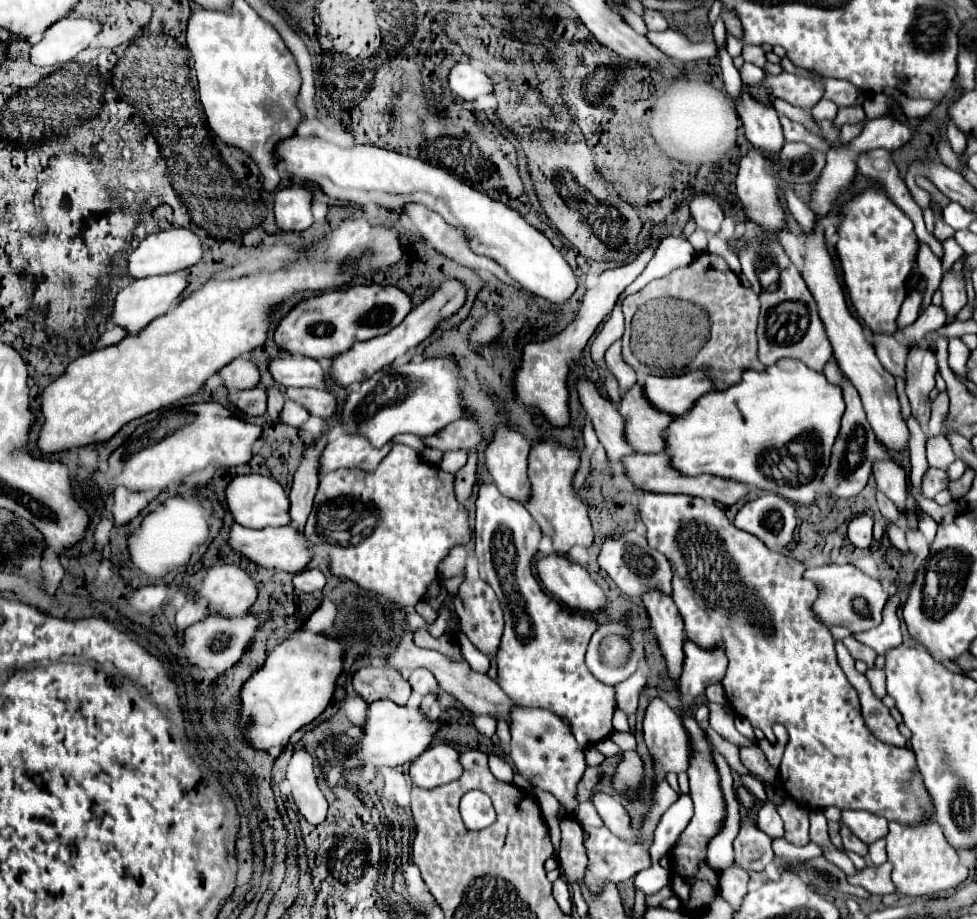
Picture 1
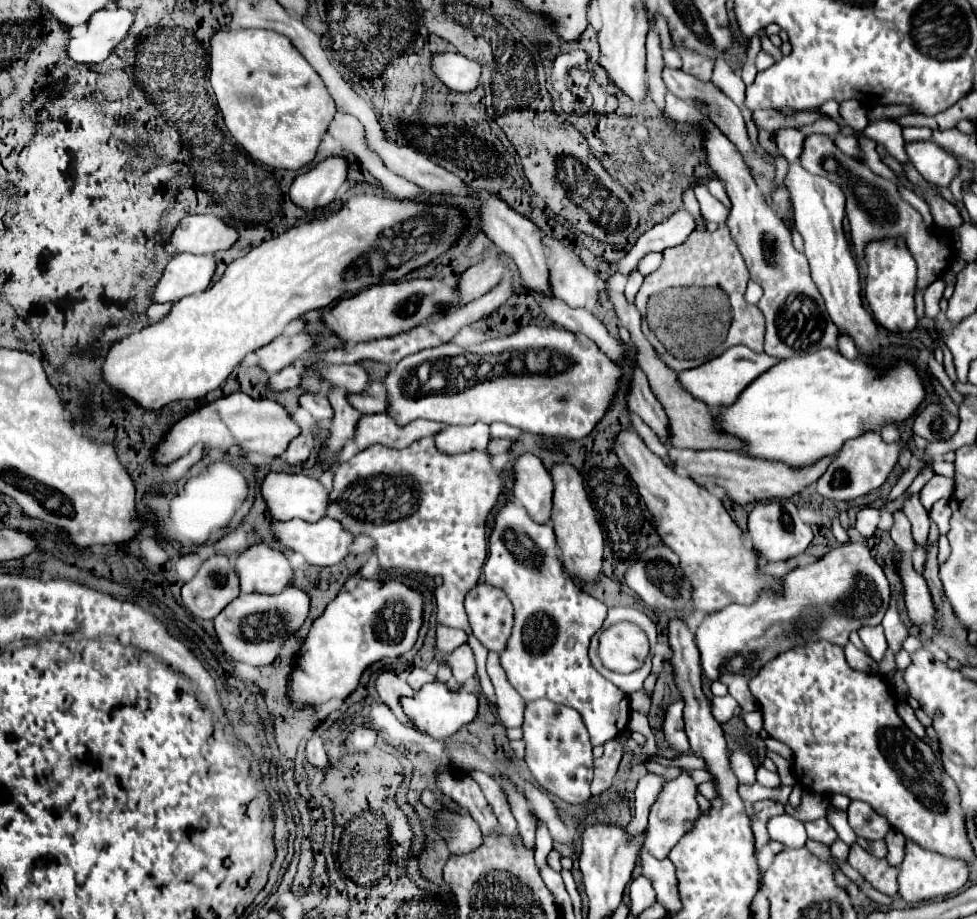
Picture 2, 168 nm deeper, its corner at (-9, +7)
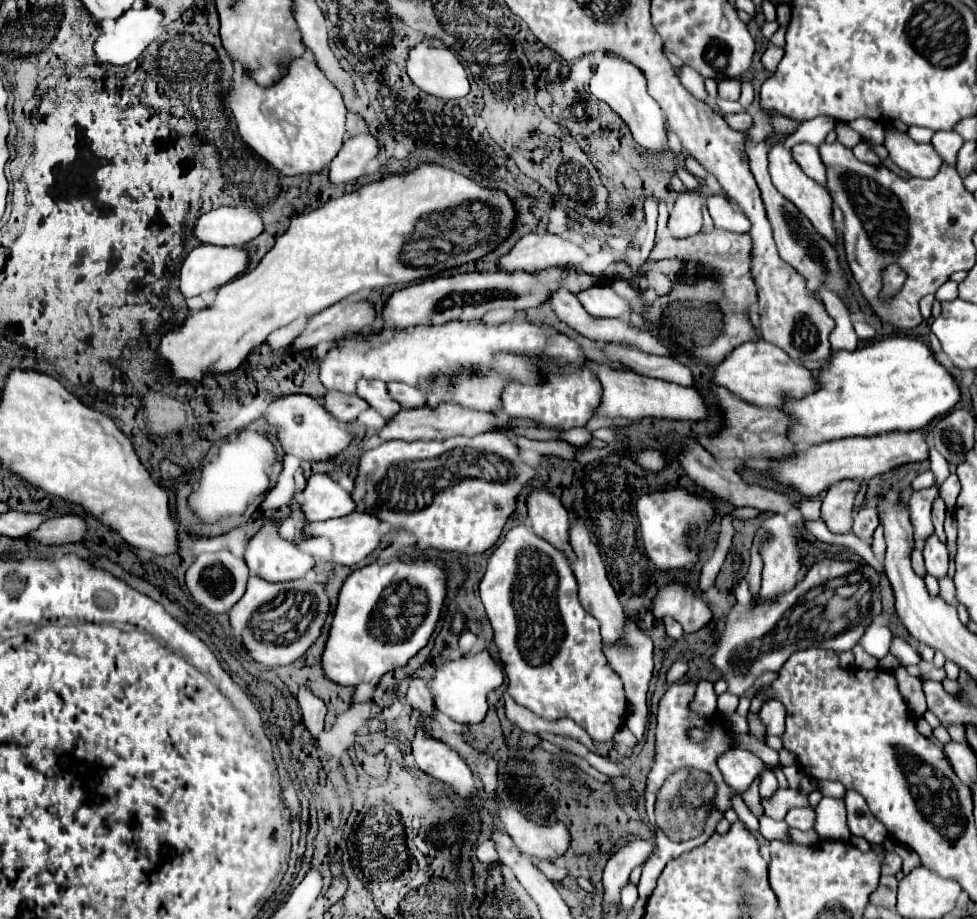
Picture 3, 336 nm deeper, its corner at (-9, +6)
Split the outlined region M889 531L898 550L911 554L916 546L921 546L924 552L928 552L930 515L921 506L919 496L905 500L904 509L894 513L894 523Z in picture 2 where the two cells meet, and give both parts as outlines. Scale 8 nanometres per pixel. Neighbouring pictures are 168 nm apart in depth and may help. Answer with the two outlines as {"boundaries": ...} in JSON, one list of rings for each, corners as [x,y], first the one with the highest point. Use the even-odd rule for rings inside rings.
{"boundaries":[[[[919,496],[908,497],[902,510],[909,522],[911,522],[912,535],[914,541],[916,541],[916,546],[921,546],[924,552],[928,552],[930,515],[925,507],[921,506]]],[[[903,510],[894,513],[894,523],[890,528],[890,537],[897,549],[907,554],[911,554],[916,549],[916,541],[912,535],[911,522],[903,514]]]]}

